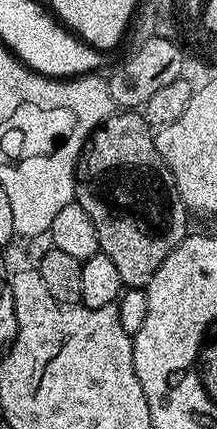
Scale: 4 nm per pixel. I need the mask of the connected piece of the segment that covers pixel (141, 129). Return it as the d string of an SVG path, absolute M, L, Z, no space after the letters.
M129 108L113 113L89 135L89 141L81 147L81 157L77 160L75 200L83 212L91 216L91 224L95 224L100 253L113 261L122 283L129 288L148 286L151 276L159 272L159 264L171 256L173 249L185 239L190 229L190 215L185 209L185 202L179 196L167 164L157 151L154 127L149 125L144 113Z

